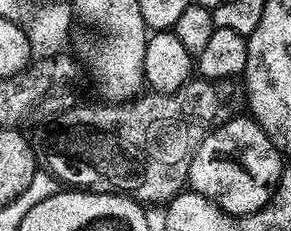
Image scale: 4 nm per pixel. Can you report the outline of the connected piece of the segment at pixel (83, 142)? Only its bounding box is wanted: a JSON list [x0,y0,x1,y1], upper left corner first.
[30,77,246,204]

